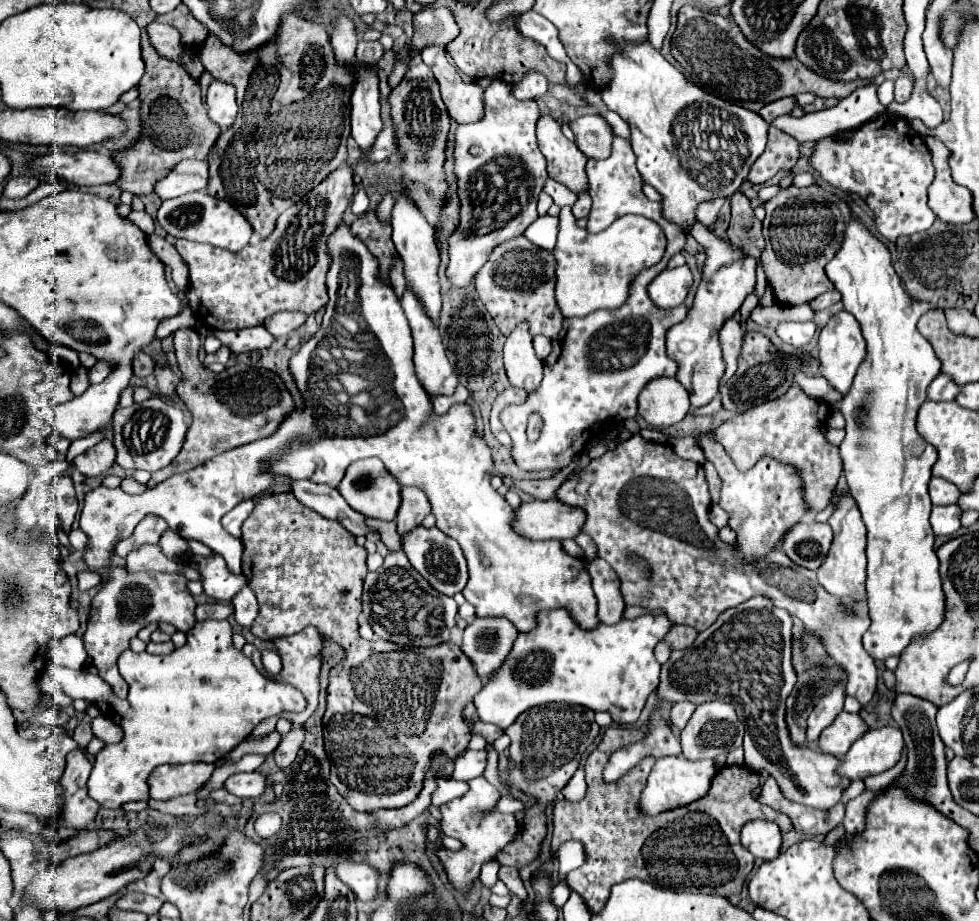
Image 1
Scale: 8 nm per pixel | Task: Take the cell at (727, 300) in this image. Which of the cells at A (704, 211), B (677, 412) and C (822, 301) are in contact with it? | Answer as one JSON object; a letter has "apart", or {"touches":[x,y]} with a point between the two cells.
{"A":{"touches":[703,224]},"B":{"touches":[686,390]},"C":"apart"}

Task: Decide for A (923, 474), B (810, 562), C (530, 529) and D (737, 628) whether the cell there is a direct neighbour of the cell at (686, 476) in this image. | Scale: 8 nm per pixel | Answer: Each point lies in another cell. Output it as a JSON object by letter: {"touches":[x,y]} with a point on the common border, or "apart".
{"A":{"touches":[863,636]},"B":{"touches":[793,562]},"C":{"touches":[575,507]},"D":{"touches":[744,601]}}

